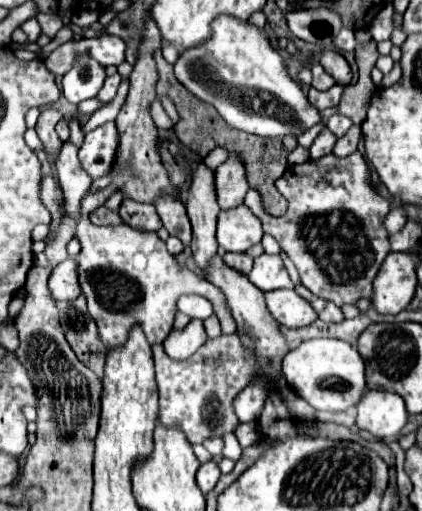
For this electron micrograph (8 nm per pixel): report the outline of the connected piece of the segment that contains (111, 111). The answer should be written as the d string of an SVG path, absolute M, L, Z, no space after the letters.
M123 79L121 85L119 85L119 91L115 95L115 99L111 103L107 103L105 107L101 107L99 111L95 111L93 117L83 125L83 131L87 133L87 131L91 131L91 129L95 129L95 127L99 127L99 125L103 125L107 121L113 121L117 117L117 113L121 111L123 103L125 103L127 91L129 91L129 79Z

